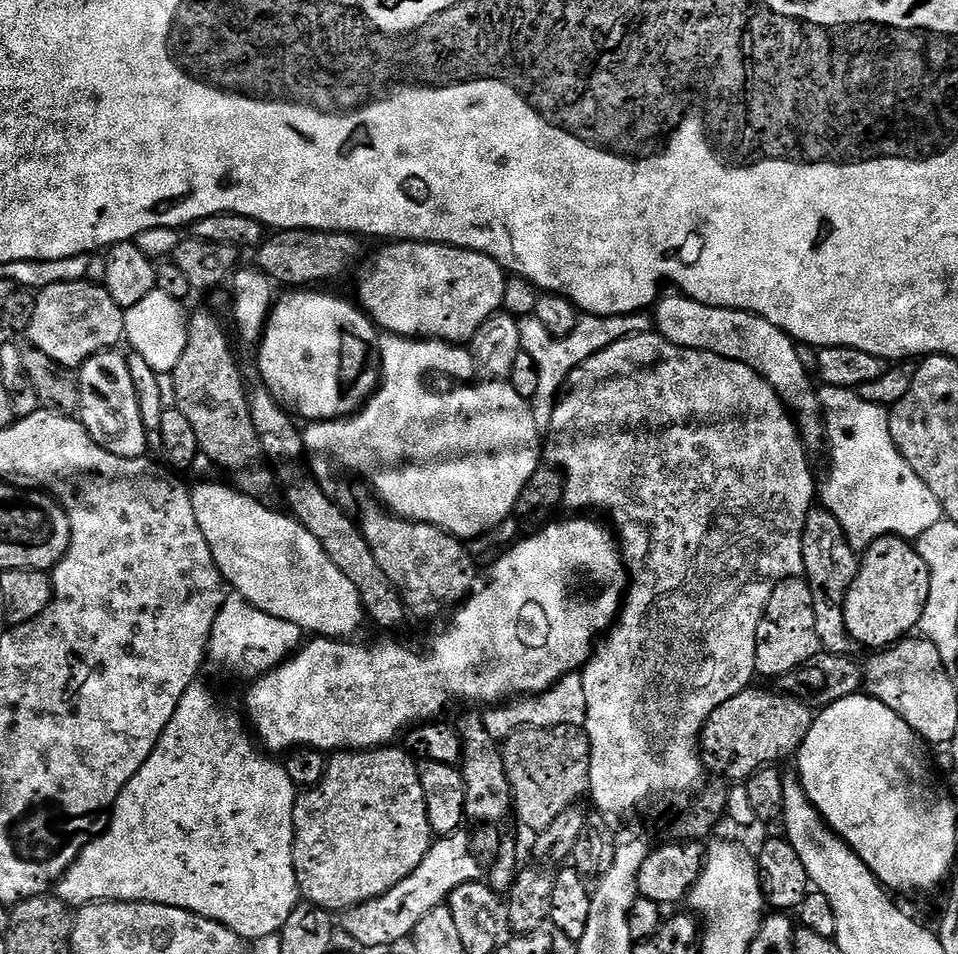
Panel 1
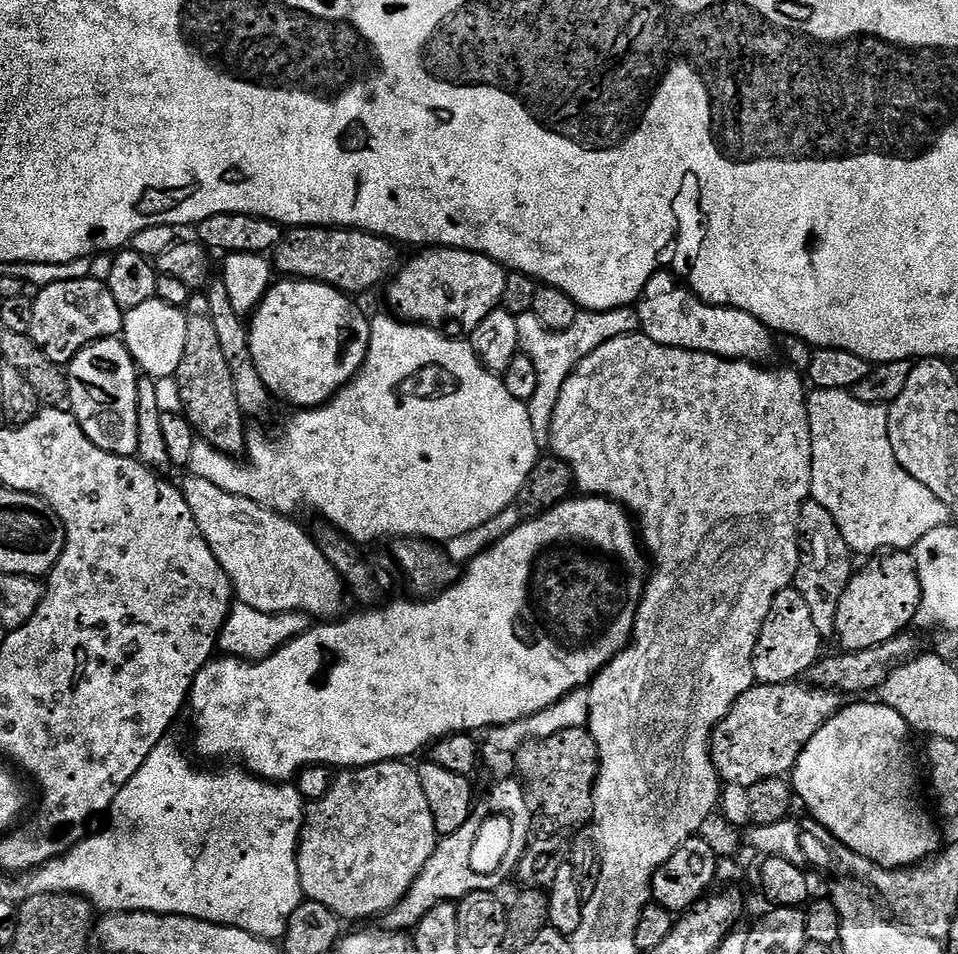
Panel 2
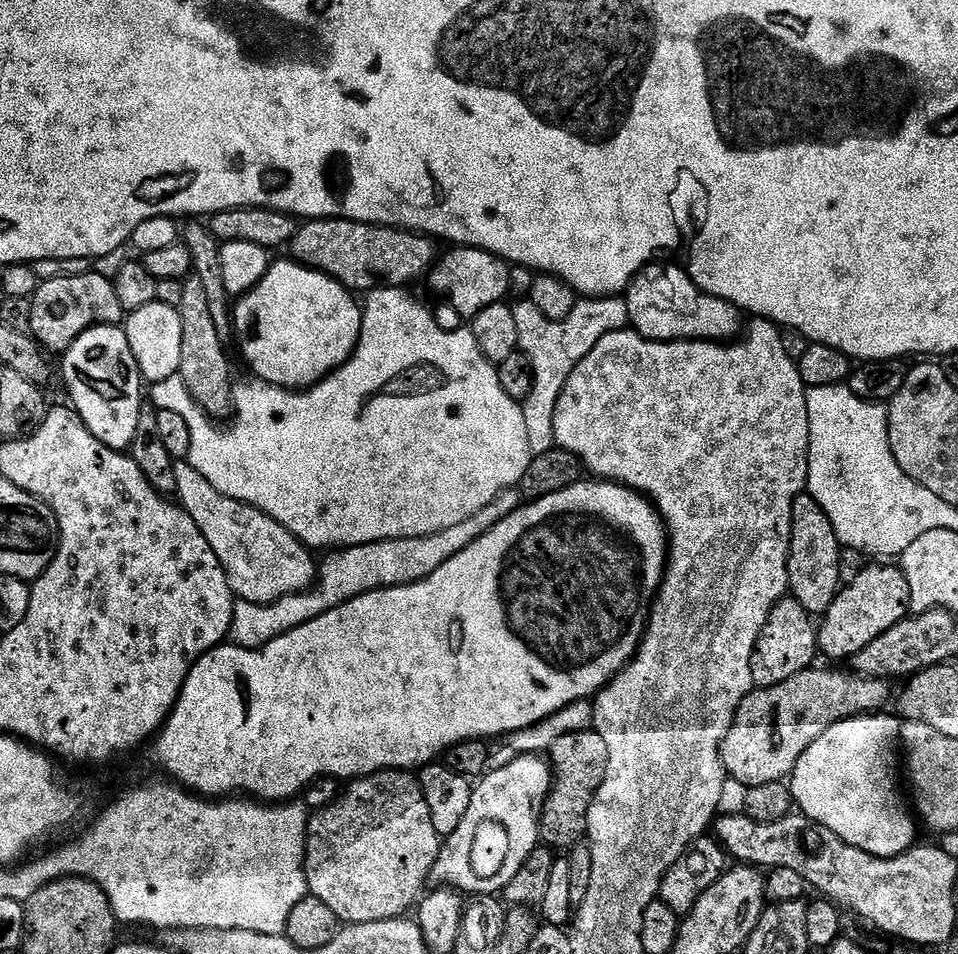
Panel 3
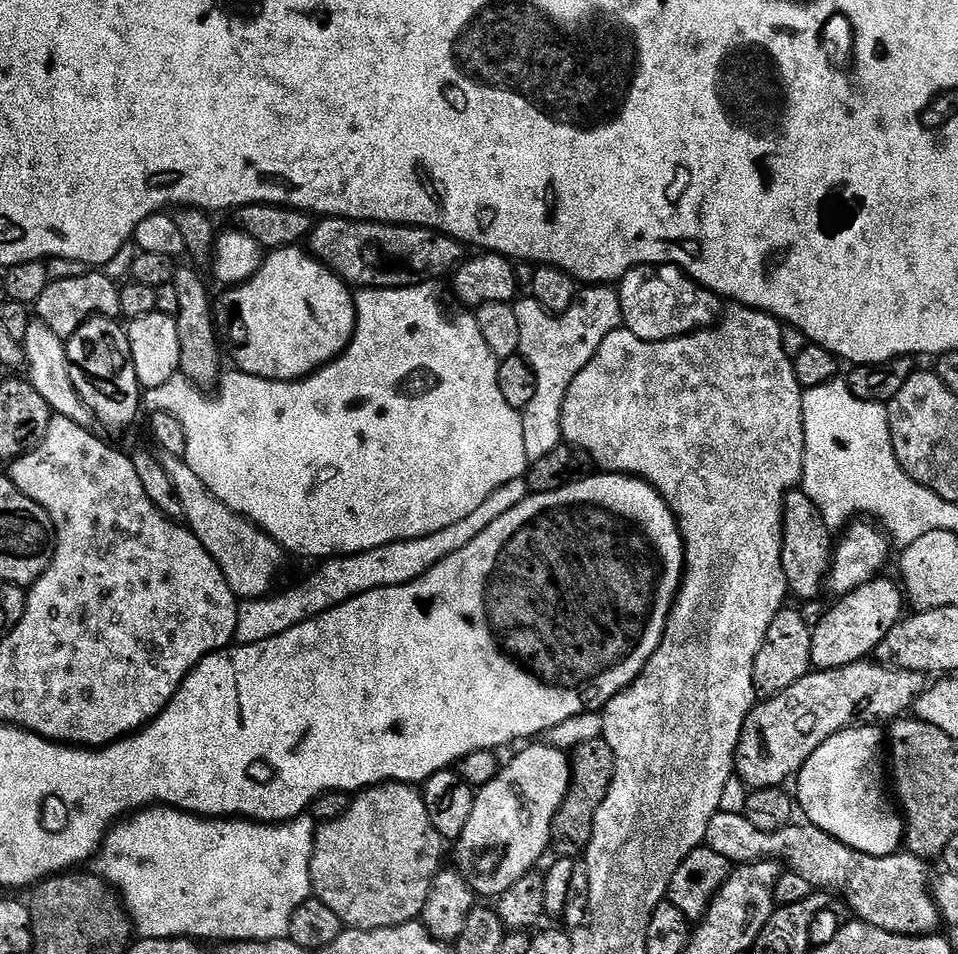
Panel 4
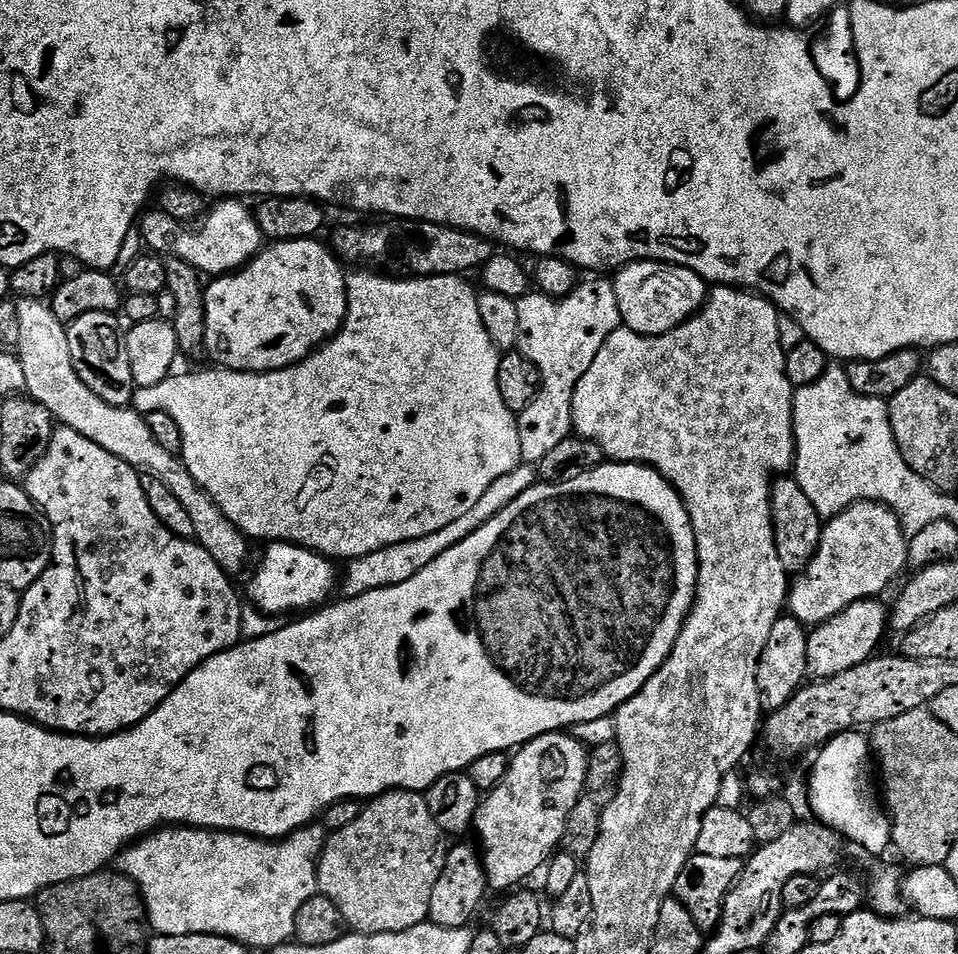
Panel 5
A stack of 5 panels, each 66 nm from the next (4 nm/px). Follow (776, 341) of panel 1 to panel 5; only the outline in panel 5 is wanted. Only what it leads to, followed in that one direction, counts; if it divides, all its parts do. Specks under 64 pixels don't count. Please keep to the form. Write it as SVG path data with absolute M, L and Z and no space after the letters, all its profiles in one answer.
M635 260L633 264L628 264L615 273L612 285L614 286L614 294L618 294L618 310L620 311L620 319L623 327L634 330L639 336L661 336L670 330L674 330L680 324L684 324L687 320L692 319L692 317L703 308L706 301L708 301L710 291L708 281L703 280L698 274L694 274L694 270L683 268L681 264L665 264L663 260Z

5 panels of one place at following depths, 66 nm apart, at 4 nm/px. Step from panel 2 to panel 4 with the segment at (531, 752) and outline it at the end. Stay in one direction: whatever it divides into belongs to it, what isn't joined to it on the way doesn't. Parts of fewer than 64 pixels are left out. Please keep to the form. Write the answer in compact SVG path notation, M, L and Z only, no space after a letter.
M594 740L580 744L571 753L572 786L568 789L568 796L552 823L551 847L556 848L555 855L560 858L580 858L590 846L590 838L594 830L594 814L598 814L598 806L606 798L610 790L610 782L614 778L614 750L603 740Z

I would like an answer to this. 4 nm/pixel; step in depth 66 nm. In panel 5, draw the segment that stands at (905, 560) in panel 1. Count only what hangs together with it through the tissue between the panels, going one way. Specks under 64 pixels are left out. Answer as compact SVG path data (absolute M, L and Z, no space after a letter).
M880 598L854 602L854 606L848 606L846 610L842 610L842 614L830 618L825 624L815 625L809 631L808 645L806 646L806 666L808 667L808 675L813 681L829 680L846 670L854 670L854 666L871 660L877 655L878 649L876 647L879 646L884 631L887 633L890 628L890 612L887 607L884 609L884 602Z

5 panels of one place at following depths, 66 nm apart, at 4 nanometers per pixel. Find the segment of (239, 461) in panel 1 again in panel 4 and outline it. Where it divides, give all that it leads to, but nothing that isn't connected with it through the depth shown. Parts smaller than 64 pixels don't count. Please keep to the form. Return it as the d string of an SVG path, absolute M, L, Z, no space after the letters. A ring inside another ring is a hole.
M192 266L175 269L174 289L176 288L177 308L175 317L180 343L180 372L191 384L208 390L219 381L222 375L221 341L218 339L218 320L214 315L214 296L212 300L211 294L208 293L208 284L203 278L205 277ZM216 336L218 341L216 341Z

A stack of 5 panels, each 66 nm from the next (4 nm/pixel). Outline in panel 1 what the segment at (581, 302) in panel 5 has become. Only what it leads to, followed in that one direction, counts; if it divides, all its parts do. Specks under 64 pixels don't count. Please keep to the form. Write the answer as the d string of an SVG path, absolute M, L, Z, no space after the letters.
M632 312L628 316L590 316L581 315L574 330L566 337L552 337L542 326L542 322L533 314L520 316L520 346L523 352L534 358L538 366L538 394L531 400L534 422L540 433L547 433L552 415L556 409L556 401L562 389L568 383L569 374L586 358L598 354L606 346L618 342L627 336L638 336L642 332L652 332L654 320L644 312Z

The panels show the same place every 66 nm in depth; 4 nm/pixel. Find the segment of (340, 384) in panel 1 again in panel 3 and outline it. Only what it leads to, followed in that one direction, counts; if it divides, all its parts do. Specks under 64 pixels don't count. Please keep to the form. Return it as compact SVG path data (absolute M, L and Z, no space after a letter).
M285 258L277 262L269 263L268 272L255 284L248 292L243 293L239 297L241 300L235 301L234 307L231 309L232 323L234 332L237 337L244 336L244 360L252 367L251 375L259 378L266 384L273 384L279 388L291 388L293 390L303 390L311 388L314 384L326 379L330 373L341 368L347 360L354 354L354 350L358 346L358 340L362 334L362 318L364 317L361 305L358 303L357 297L344 288L334 278L330 278L321 272L315 272L313 268L306 268L303 264L296 263L291 258Z

